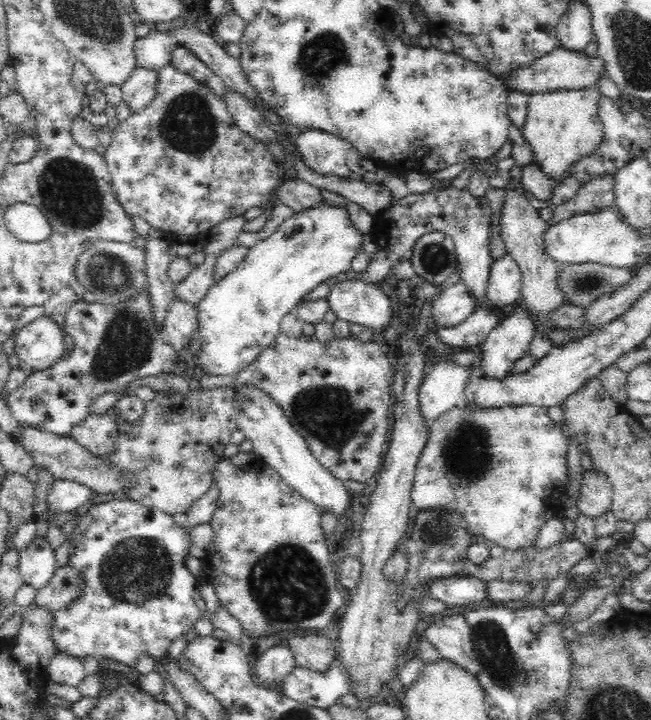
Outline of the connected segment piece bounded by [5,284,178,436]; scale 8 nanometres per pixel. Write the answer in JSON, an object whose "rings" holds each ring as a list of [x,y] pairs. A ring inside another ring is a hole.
{"rings":[[[142,286],[136,294],[122,300],[108,303],[85,303],[83,300],[75,302],[66,313],[65,326],[72,337],[74,348],[64,358],[56,361],[54,366],[32,372],[26,382],[17,390],[6,395],[5,401],[14,419],[22,425],[40,427],[46,432],[56,435],[70,436],[70,430],[83,419],[91,416],[89,407],[98,396],[124,388],[135,379],[146,376],[156,376],[163,372],[176,373],[176,352],[174,346],[167,341],[155,317],[155,309],[151,303],[150,286]]]}

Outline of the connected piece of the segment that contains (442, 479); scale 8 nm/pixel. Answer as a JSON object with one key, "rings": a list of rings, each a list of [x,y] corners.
{"rings":[[[453,407],[427,426],[428,438],[421,451],[411,490],[414,512],[428,511],[452,514],[465,522],[468,536],[480,538],[486,544],[518,550],[530,548],[540,530],[552,518],[563,518],[560,502],[567,483],[568,444],[559,424],[548,417],[545,407]]]}

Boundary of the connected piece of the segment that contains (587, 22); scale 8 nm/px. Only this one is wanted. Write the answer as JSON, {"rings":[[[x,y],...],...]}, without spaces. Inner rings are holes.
{"rings":[[[571,2],[557,26],[557,40],[559,47],[565,50],[584,53],[584,48],[593,40],[590,12],[586,5]]]}

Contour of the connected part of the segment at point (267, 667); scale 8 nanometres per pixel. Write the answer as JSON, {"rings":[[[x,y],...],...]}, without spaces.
{"rings":[[[282,644],[265,650],[258,657],[258,662],[254,660],[252,664],[253,673],[258,676],[258,680],[271,687],[278,683],[282,684],[295,667],[292,653]]]}

